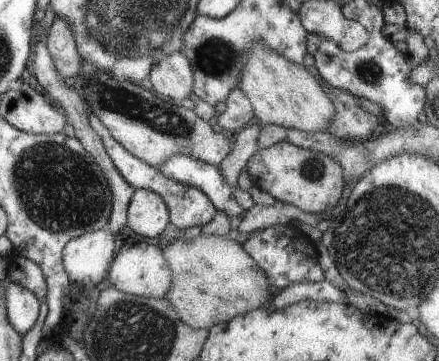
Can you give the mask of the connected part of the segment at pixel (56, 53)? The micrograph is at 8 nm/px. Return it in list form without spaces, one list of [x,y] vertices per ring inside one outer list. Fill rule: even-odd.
[[[59,16],[48,27],[46,46],[57,73],[65,77],[77,77],[80,71],[81,57],[77,53],[76,43],[68,23]]]

